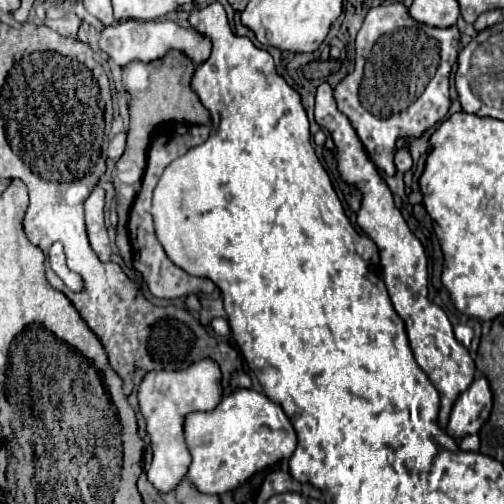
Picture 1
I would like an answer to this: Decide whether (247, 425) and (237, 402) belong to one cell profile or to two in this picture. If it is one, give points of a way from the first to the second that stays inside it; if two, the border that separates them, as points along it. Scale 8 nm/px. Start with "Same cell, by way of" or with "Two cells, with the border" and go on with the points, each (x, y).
Same cell, by way of (246, 412)

